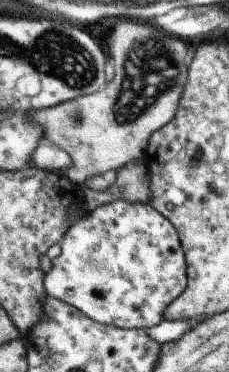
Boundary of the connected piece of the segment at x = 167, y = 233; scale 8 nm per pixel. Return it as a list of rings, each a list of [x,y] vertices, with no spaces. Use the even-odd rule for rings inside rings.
[[[117,199],[113,203],[101,205],[88,213],[87,216],[81,217],[77,222],[70,226],[67,233],[62,236],[62,246],[60,254],[52,259],[52,267],[46,274],[44,287],[46,294],[53,299],[59,299],[75,309],[79,309],[83,315],[94,319],[97,323],[102,323],[108,326],[115,326],[124,330],[149,330],[156,325],[159,325],[163,320],[169,303],[173,303],[188,286],[188,265],[186,260],[186,252],[183,249],[181,238],[179,237],[178,228],[170,219],[167,219],[158,209],[155,209],[151,204],[147,203],[131,203],[125,199]]]

